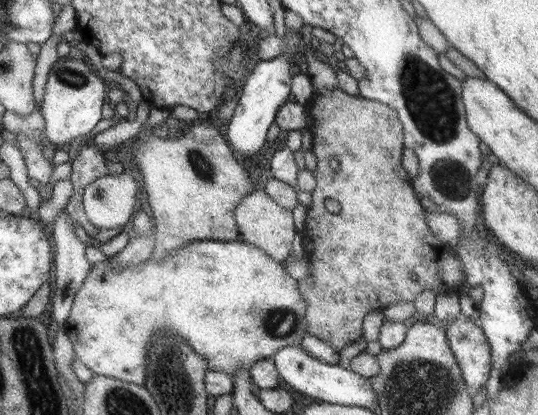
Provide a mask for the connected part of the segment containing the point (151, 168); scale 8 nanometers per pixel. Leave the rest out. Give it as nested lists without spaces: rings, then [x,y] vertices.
[[[193,126],[178,140],[158,140],[149,132],[137,133],[136,142],[131,143],[127,154],[134,168],[141,175],[147,194],[148,205],[152,213],[153,251],[151,260],[159,262],[169,252],[183,244],[200,241],[235,241],[238,227],[234,220],[234,210],[244,195],[254,191],[252,180],[246,170],[232,158],[232,152],[223,140],[220,128],[216,126]]]

